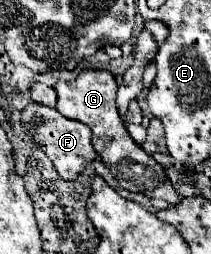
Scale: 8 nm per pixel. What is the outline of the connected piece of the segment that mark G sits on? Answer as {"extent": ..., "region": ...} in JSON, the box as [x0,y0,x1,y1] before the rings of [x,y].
{"extent":[56,70,182,204],"region":[[[82,70],[74,80],[60,80],[56,86],[58,100],[56,110],[72,120],[80,120],[92,130],[92,146],[100,160],[110,168],[118,184],[130,192],[142,192],[148,198],[162,198],[170,204],[178,204],[182,198],[174,192],[172,184],[168,182],[164,168],[150,156],[144,154],[132,138],[128,138],[124,122],[120,122],[120,116],[116,112],[116,80],[108,70]]]}

